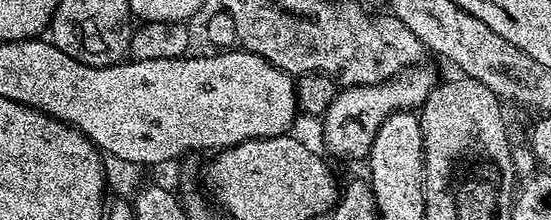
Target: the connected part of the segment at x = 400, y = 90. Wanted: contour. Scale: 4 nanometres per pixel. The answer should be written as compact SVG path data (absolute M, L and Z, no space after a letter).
M423 61L412 65L376 85L342 87L320 119L322 139L326 142L327 149L342 159L365 160L372 149L372 141L376 141L380 125L384 125L387 117L394 111L414 111L421 108L428 93L432 93L432 89L438 86L440 76L428 64L429 62Z

